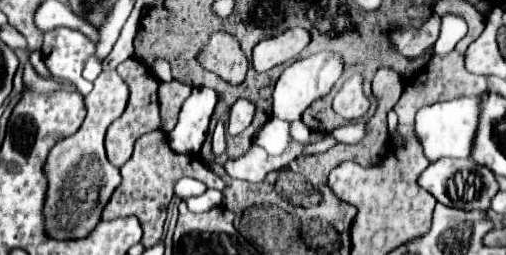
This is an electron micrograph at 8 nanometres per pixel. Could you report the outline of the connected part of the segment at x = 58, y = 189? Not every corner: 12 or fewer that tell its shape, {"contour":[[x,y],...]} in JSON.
{"contour":[[116,69],[84,97],[82,127],[48,155],[46,231],[82,239],[120,171],[104,137],[128,103]]}

